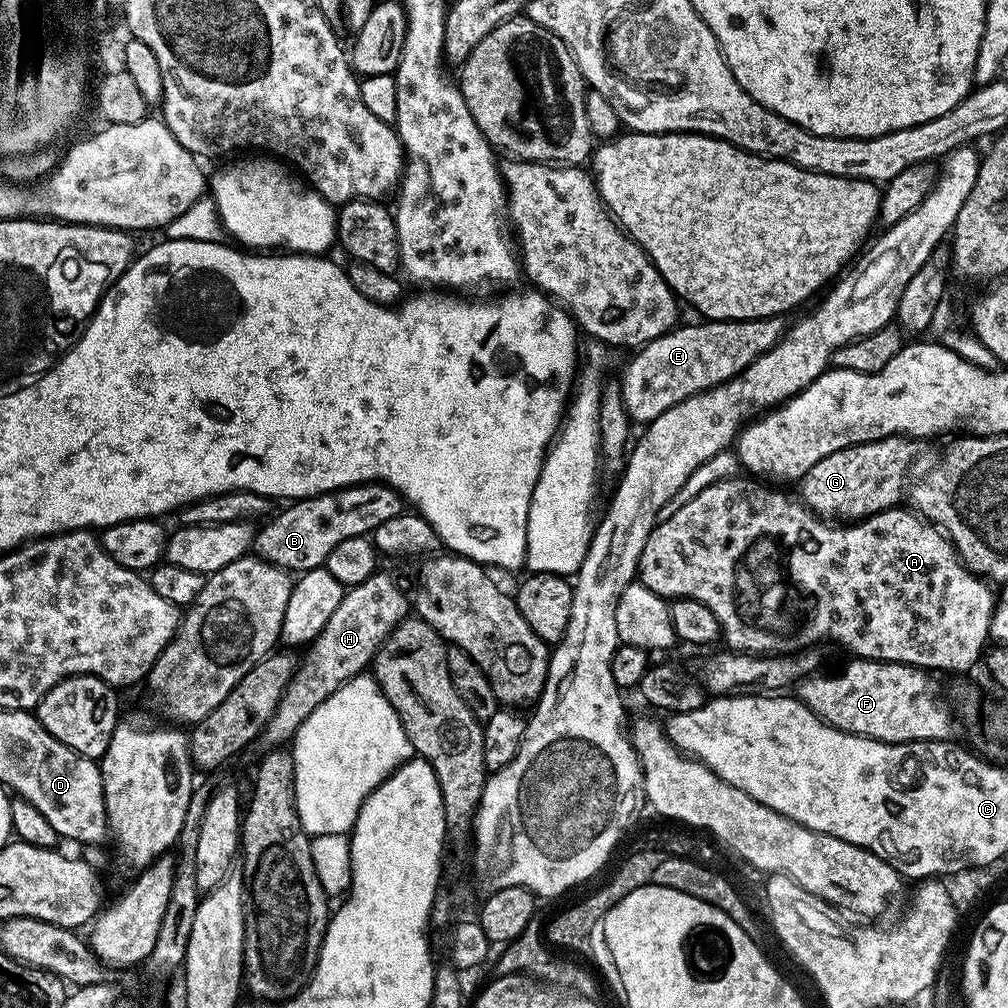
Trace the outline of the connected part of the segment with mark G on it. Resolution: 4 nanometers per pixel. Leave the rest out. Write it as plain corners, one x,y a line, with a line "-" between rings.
887,436
838,450
806,470
798,482
799,499
815,515
832,522
855,522
897,507
900,495
906,492
904,479
916,460
916,444
915,439
906,436

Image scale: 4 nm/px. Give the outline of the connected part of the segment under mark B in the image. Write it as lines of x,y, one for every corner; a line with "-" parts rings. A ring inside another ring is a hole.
352,484
337,492
305,496
289,503
276,517
273,515
254,536
254,552
261,560
276,564
292,574
308,572
327,565
330,550
346,538
368,536
382,522
398,518
406,511
406,501
388,484

